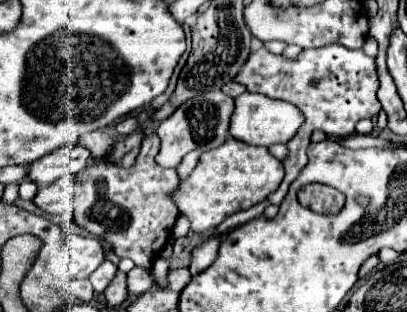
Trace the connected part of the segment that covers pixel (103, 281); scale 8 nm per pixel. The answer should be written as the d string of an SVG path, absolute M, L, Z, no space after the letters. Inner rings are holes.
M107 260L107 262L103 262L103 266L99 266L99 268L89 276L89 280L91 280L91 284L93 284L93 288L95 288L97 294L103 294L103 292L105 292L105 288L107 288L107 286L111 284L111 280L115 278L115 272L117 272L115 264L111 264L111 262Z

